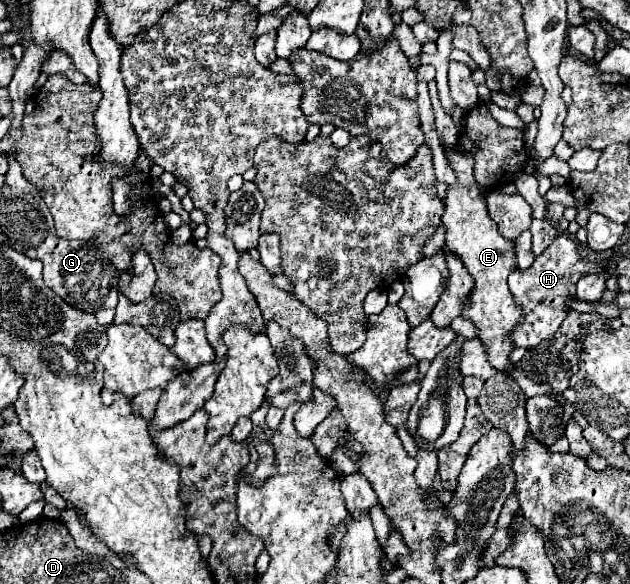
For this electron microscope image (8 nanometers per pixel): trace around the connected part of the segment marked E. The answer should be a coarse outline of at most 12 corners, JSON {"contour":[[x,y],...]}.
{"contour":[[449,148],[459,180],[443,224],[475,282],[461,316],[489,362],[511,370],[521,322],[507,286],[513,242],[487,214],[471,156]]}

